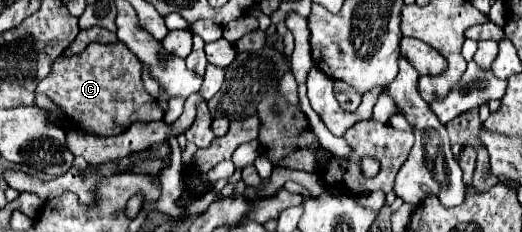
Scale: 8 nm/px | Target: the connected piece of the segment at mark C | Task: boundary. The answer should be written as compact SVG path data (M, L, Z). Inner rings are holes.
M123 42L89 44L85 52L77 56L59 56L53 62L49 76L37 86L37 94L45 94L57 102L65 110L67 118L73 118L79 128L97 136L113 136L129 128L133 122L163 120L163 110L157 100L143 88L141 62L123 46Z

